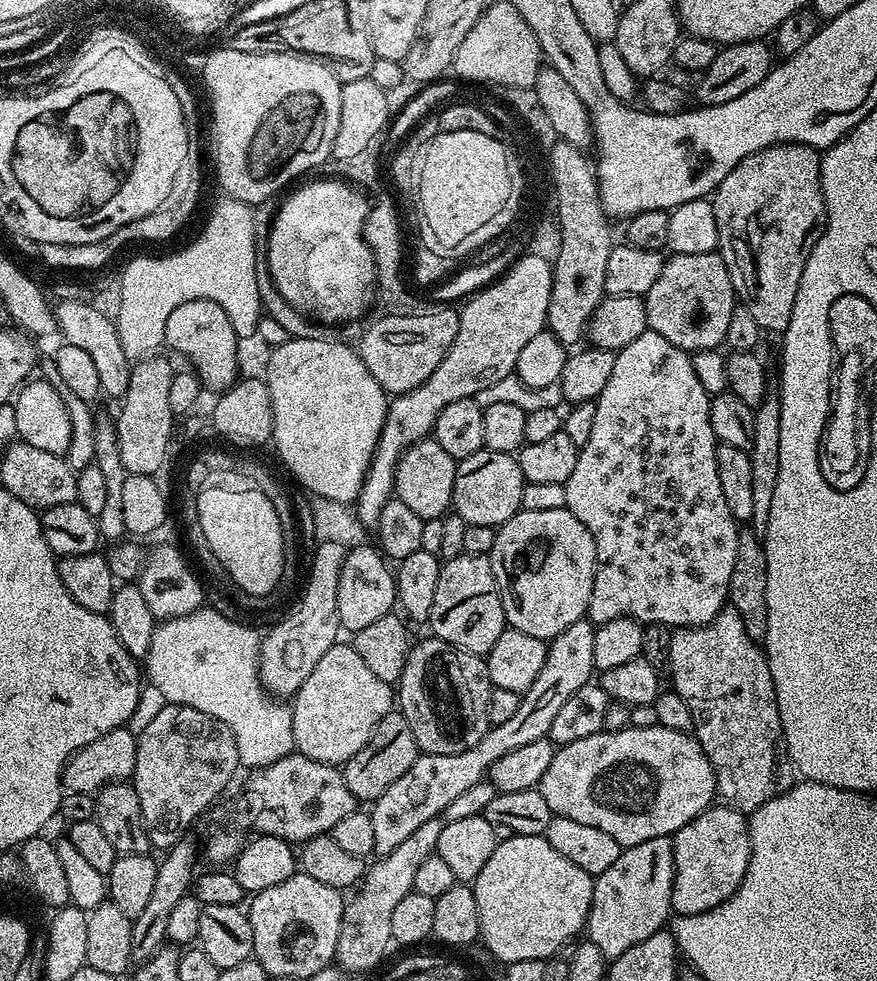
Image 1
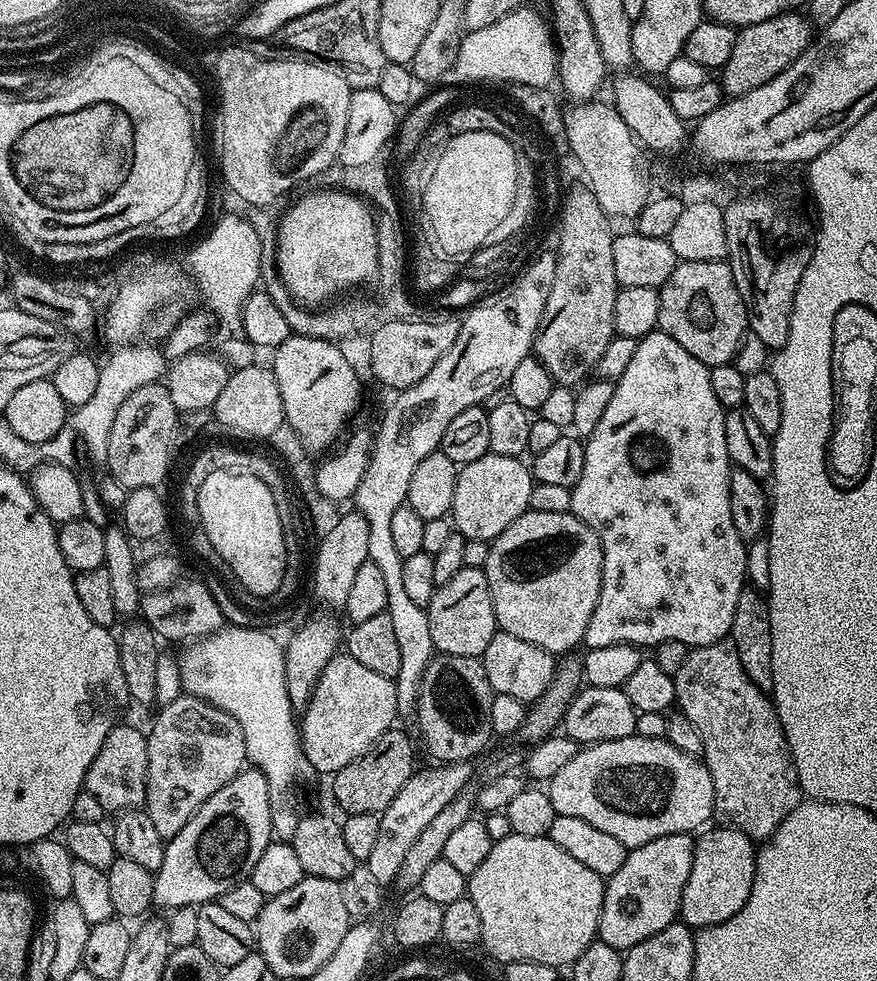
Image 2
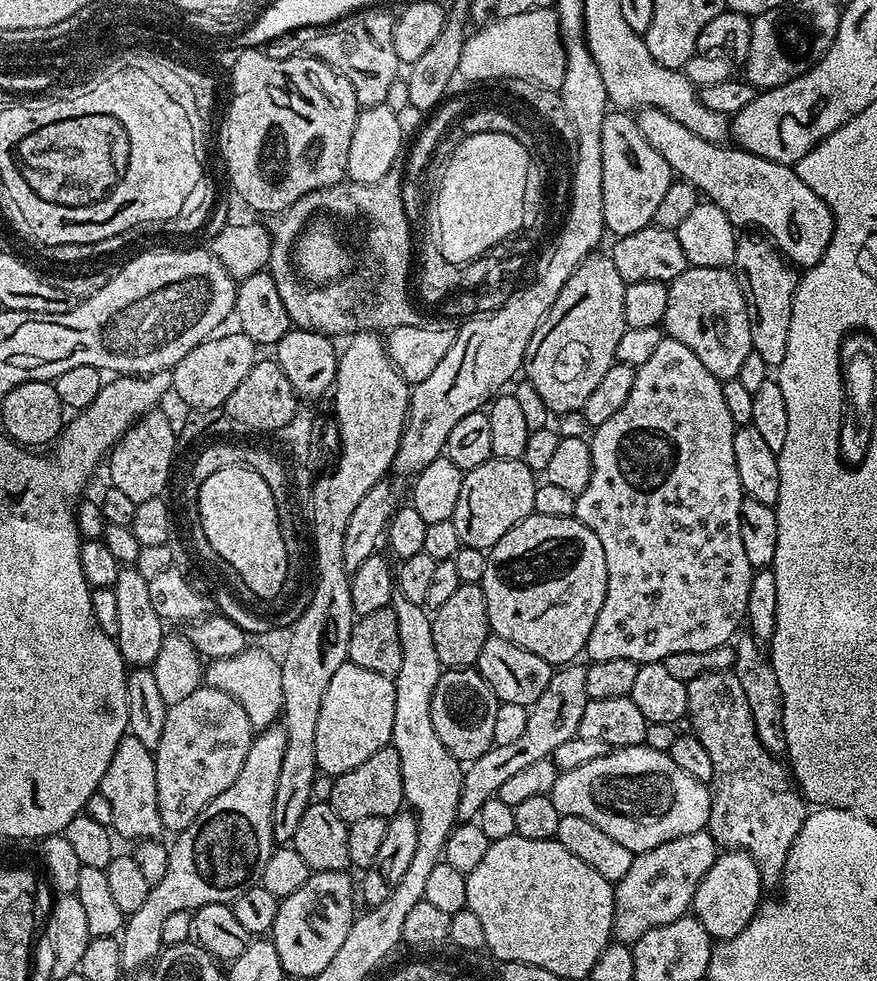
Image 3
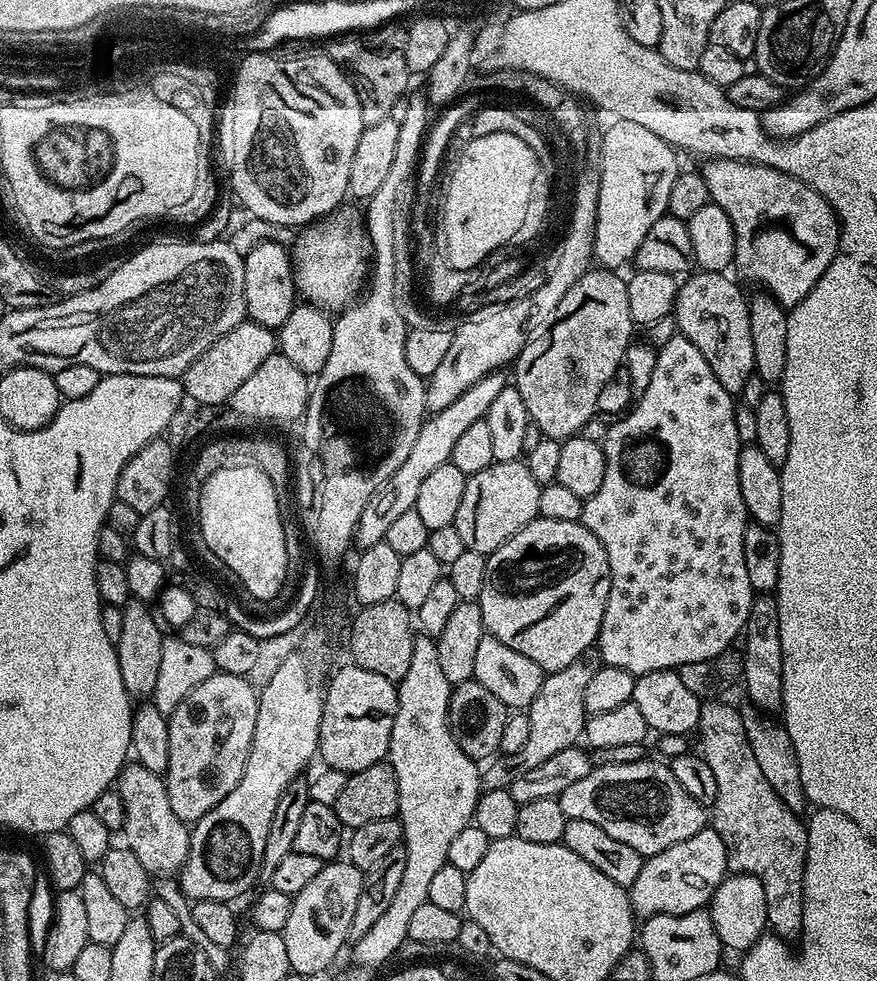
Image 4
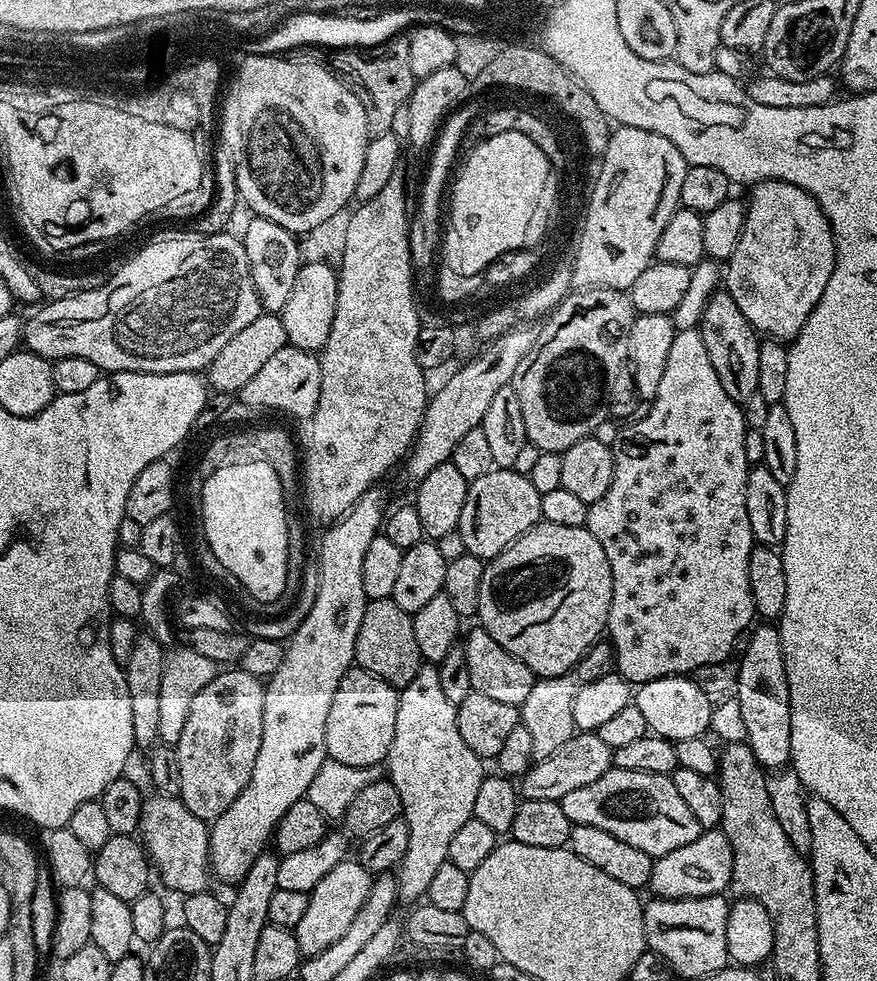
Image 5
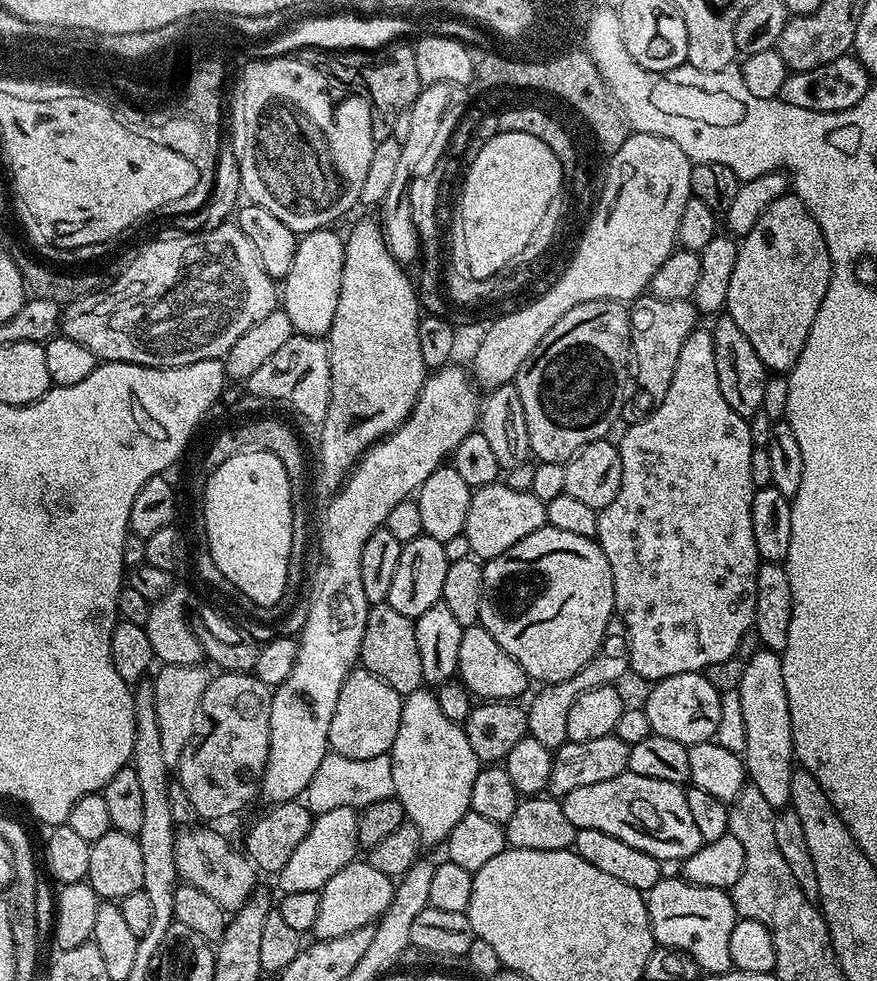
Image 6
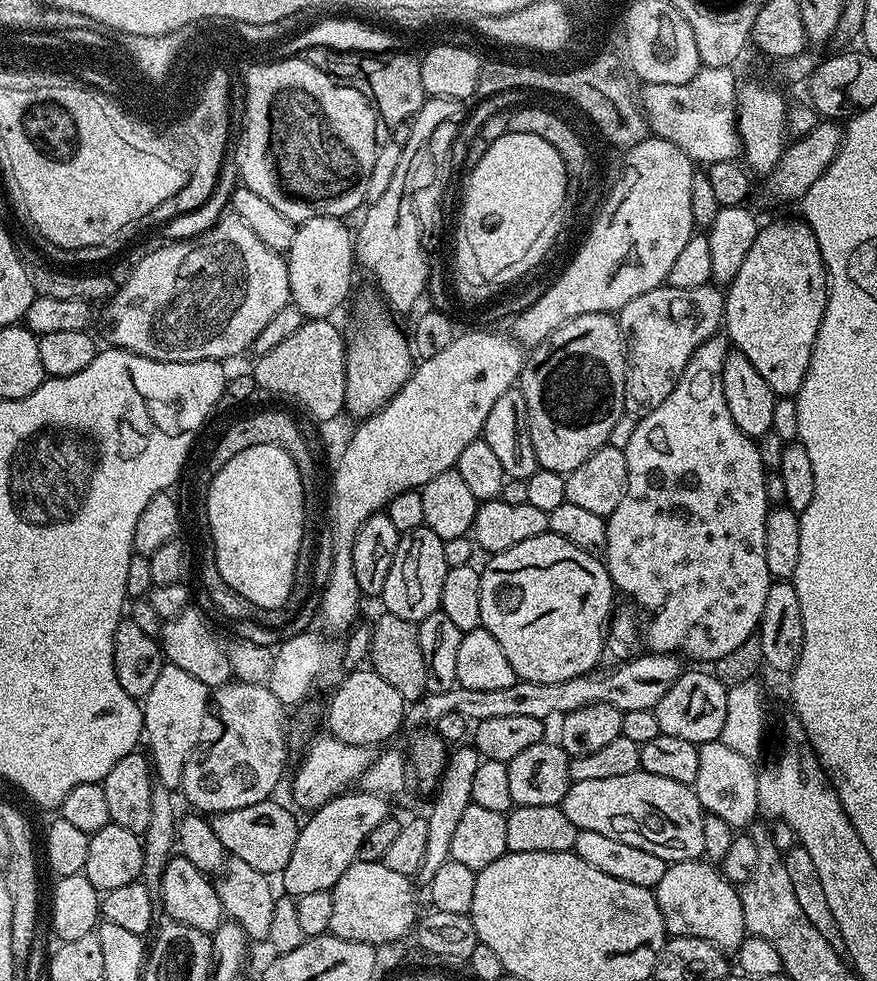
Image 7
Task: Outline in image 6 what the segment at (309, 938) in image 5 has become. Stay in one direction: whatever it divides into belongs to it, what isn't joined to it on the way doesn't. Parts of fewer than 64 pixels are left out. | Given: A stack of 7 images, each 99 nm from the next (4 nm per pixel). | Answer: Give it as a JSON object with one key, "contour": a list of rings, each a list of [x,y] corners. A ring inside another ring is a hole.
{"contour":[[[357,858],[351,864],[342,866],[330,882],[320,892],[318,918],[314,921],[311,935],[323,942],[330,938],[342,938],[359,928],[375,925],[380,916],[388,909],[394,895],[393,877],[374,870],[363,859]]]}

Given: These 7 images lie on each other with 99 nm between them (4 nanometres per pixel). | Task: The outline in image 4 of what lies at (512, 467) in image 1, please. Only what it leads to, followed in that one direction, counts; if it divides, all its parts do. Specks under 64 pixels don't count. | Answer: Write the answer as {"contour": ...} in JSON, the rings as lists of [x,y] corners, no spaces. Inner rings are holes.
{"contour":[[[520,460],[495,461],[486,470],[468,477],[466,490],[462,490],[462,502],[456,515],[456,529],[465,549],[487,557],[489,552],[498,550],[511,536],[518,534],[522,526],[540,516],[538,498],[541,485],[530,474],[527,463]]]}

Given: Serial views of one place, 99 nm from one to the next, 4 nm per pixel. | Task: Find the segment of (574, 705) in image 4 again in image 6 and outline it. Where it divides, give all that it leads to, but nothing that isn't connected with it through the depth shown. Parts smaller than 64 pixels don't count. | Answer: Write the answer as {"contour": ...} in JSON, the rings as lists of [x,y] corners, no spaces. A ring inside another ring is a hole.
{"contour":[[[620,630],[609,631],[604,641],[600,643],[600,651],[596,653],[594,658],[590,658],[590,662],[586,662],[586,666],[582,666],[582,670],[578,670],[578,674],[574,674],[557,684],[543,685],[539,689],[541,692],[529,704],[526,704],[530,735],[538,738],[538,742],[542,742],[542,746],[553,750],[561,748],[568,740],[566,717],[570,715],[570,706],[574,706],[574,698],[578,698],[578,694],[590,690],[594,686],[615,685],[620,682],[616,680],[622,679],[626,674],[629,675],[629,672],[628,637]]]}

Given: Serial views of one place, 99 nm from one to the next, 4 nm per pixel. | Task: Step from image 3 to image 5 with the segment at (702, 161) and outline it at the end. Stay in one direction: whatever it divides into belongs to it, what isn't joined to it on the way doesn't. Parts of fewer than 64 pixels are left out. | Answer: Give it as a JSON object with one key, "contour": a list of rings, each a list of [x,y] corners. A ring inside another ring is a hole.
{"contour":[[[761,180],[760,183],[751,185],[749,192],[752,193],[746,196],[748,217],[744,223],[742,238],[738,242],[738,246],[734,246],[734,254],[726,262],[726,271],[722,276],[722,284],[730,294],[730,298],[734,298],[738,310],[742,310],[742,315],[746,317],[746,322],[750,322],[750,326],[756,329],[761,337],[781,342],[791,342],[796,339],[796,336],[802,330],[802,326],[806,326],[806,318],[810,318],[814,306],[818,306],[818,298],[822,298],[822,290],[826,290],[826,282],[830,282],[830,274],[836,265],[836,239],[822,206],[813,196],[806,194],[806,190],[781,180]]]}

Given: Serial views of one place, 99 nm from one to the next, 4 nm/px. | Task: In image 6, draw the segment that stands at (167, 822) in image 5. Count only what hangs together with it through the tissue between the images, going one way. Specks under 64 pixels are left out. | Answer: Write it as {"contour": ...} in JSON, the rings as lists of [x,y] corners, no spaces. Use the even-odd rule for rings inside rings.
{"contour":[[[188,826],[183,830],[177,831],[176,845],[174,846],[174,862],[176,863],[177,877],[183,883],[190,886],[198,886],[198,890],[202,890],[202,894],[210,894],[210,898],[214,898],[214,902],[218,902],[218,906],[222,906],[225,913],[231,914],[237,912],[250,899],[252,893],[257,891],[258,884],[256,884],[256,876],[258,877],[258,869],[237,845],[236,849],[222,833],[215,832],[212,829],[215,827],[200,827]]]}

